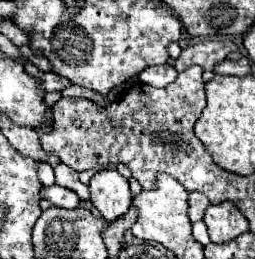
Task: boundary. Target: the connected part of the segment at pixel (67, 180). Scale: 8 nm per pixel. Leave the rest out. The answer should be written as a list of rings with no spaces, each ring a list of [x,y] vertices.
[[[59,164],[55,168],[55,182],[73,190],[73,192],[77,192],[77,196],[81,200],[89,200],[89,188],[79,180],[79,172],[75,172],[73,168],[69,168],[65,164]]]

